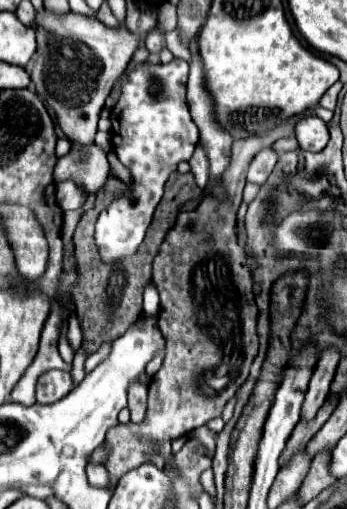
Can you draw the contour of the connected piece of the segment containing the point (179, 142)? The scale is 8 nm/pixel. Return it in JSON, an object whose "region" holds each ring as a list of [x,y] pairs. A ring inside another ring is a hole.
{"region":[[[172,59],[170,63],[144,61],[122,73],[122,95],[110,113],[112,147],[118,159],[130,169],[134,183],[132,195],[118,197],[100,213],[94,241],[104,263],[116,263],[134,255],[144,241],[144,233],[152,221],[152,213],[162,199],[164,185],[180,161],[188,161],[198,143],[198,129],[190,119],[186,105],[188,63]]]}

